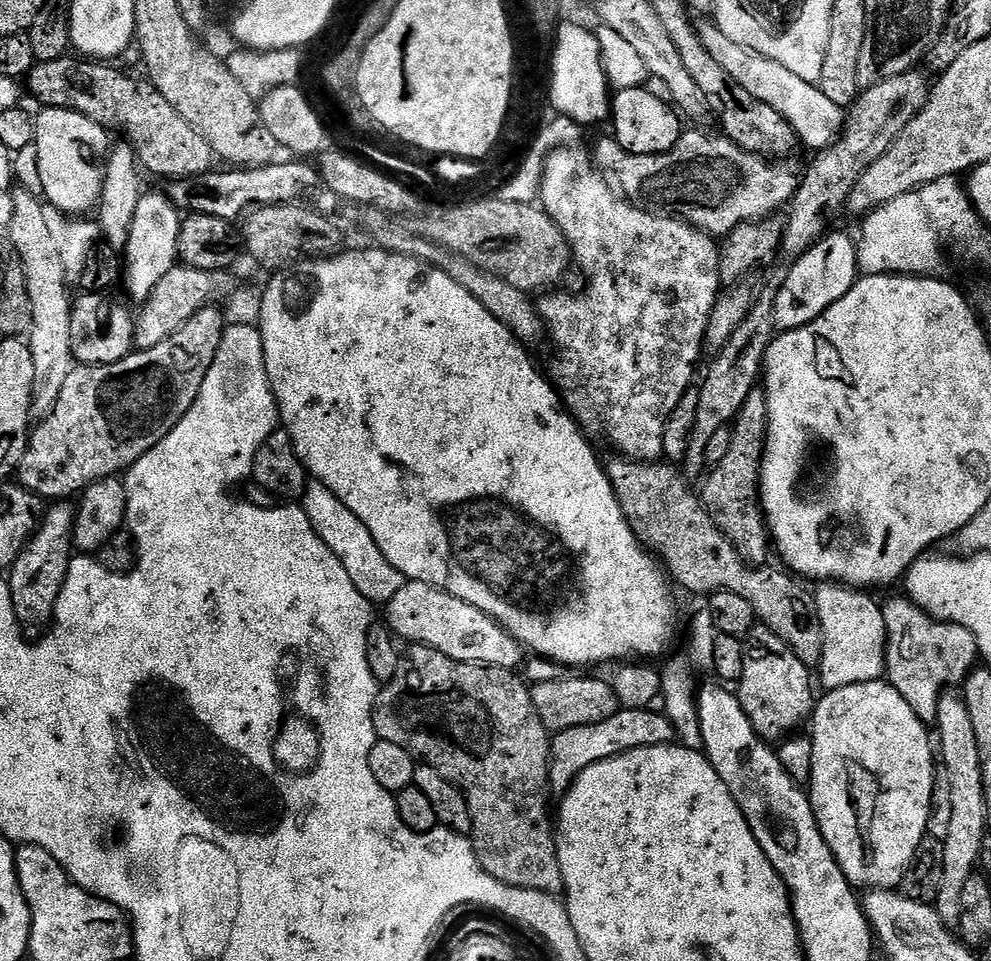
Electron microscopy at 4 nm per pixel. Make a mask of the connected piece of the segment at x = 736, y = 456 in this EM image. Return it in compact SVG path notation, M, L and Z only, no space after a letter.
M756 387L750 394L750 398L742 402L742 410L736 415L731 430L730 451L722 457L722 462L714 465L703 481L703 484L705 483L704 492L702 491L704 509L712 515L720 533L732 543L734 550L738 550L738 554L750 568L766 568L771 561L768 559L774 556L774 541L768 530L768 521L764 519L764 506L760 503L760 471L768 441L768 395L763 387Z

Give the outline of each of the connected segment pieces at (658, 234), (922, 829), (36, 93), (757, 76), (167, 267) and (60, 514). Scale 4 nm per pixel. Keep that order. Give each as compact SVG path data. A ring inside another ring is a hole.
M573 146L570 148L557 148L544 162L544 176L540 179L539 203L542 205L548 217L562 230L566 242L572 251L572 259L575 267L580 267L582 275L588 279L588 289L584 296L571 296L568 292L553 291L539 297L538 311L541 320L544 321L545 329L552 332L552 340L556 343L556 361L552 364L550 380L558 389L562 397L562 403L571 412L572 419L584 429L589 437L605 436L619 455L625 460L633 462L656 462L663 457L664 447L662 438L666 434L666 422L670 422L670 414L674 414L674 406L682 402L682 398L693 387L696 376L696 363L700 355L706 352L704 335L710 322L712 307L722 295L720 283L720 249L713 237L707 236L683 220L667 214L657 214L652 210L645 210L635 203L629 202L597 169L591 155L583 152L583 147Z
M883 679L875 680L874 682L862 682L854 686L842 686L841 688L834 688L823 693L825 696L815 701L810 717L810 737L813 744L813 772L810 783L810 799L812 801L812 809L816 815L816 820L820 824L822 830L822 838L826 838L826 846L830 846L830 850L836 856L838 866L846 874L848 881L860 890L896 890L904 883L904 875L907 874L909 868L912 867L913 862L916 861L916 851L920 849L920 845L924 843L928 836L928 819L932 813L932 791L936 785L936 770L938 767L937 757L934 755L934 740L928 737L929 725L918 718L918 714L914 714L914 710L910 710L910 705L906 703L906 698L902 698L902 694L898 694L898 690L894 690L894 686L885 682Z
M65 58L54 62L37 63L26 77L27 95L29 92L44 108L74 110L78 114L98 122L105 130L117 128L120 134L126 137L128 143L135 148L139 167L147 175L149 172L152 176L161 176L164 182L191 180L204 175L213 167L214 153L206 142L206 138L202 138L202 134L198 134L198 130L194 130L194 126L190 126L190 122L186 122L186 118L182 118L182 114L178 114L178 110L174 110L174 106L170 106L170 103L162 98L162 94L147 79L135 80L134 77L112 68L116 66L108 62L89 62L84 58L72 59Z
M708 18L697 19L695 25L696 33L702 38L702 46L706 46L706 54L710 54L710 58L714 58L714 62L718 62L718 66L722 66L722 70L726 70L726 74L730 74L730 78L734 78L734 82L742 86L742 90L754 94L758 102L774 106L774 110L778 110L778 114L782 114L782 118L790 122L797 141L803 147L805 144L811 150L819 150L828 148L839 140L844 130L845 109L830 102L830 98L822 94L819 84L811 84L798 78L794 70L786 70L782 62L774 62L774 58L766 58L766 54L758 50L738 46L738 42L730 42L727 31L721 25L719 28L718 25L711 24Z
M145 191L141 195L138 210L134 210L134 226L130 230L126 249L126 280L128 276L129 292L127 295L133 301L134 299L140 300L139 302L147 301L158 286L158 282L162 282L162 277L170 274L170 270L177 267L176 251L181 219L181 213L163 191Z
M56 502L45 511L39 530L32 535L18 562L14 562L7 573L9 576L6 577L6 583L12 595L16 617L25 629L44 630L53 623L56 603L62 594L62 585L66 582L68 567L74 558L72 543L74 508L70 505L68 502Z

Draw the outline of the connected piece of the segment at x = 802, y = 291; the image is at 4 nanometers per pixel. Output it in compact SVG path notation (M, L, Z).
M833 231L825 235L820 243L814 245L795 261L796 264L788 272L780 293L775 293L776 319L782 322L785 329L801 328L818 317L824 315L826 309L834 306L838 298L842 298L852 289L858 279L856 249L857 245L848 236Z

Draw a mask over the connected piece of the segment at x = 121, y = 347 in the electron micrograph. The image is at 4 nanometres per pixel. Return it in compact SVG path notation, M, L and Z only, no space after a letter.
M111 291L84 292L75 297L70 314L70 346L77 365L117 364L134 351L132 343L138 340L137 317L132 317L129 301L123 295L112 295L116 294Z

